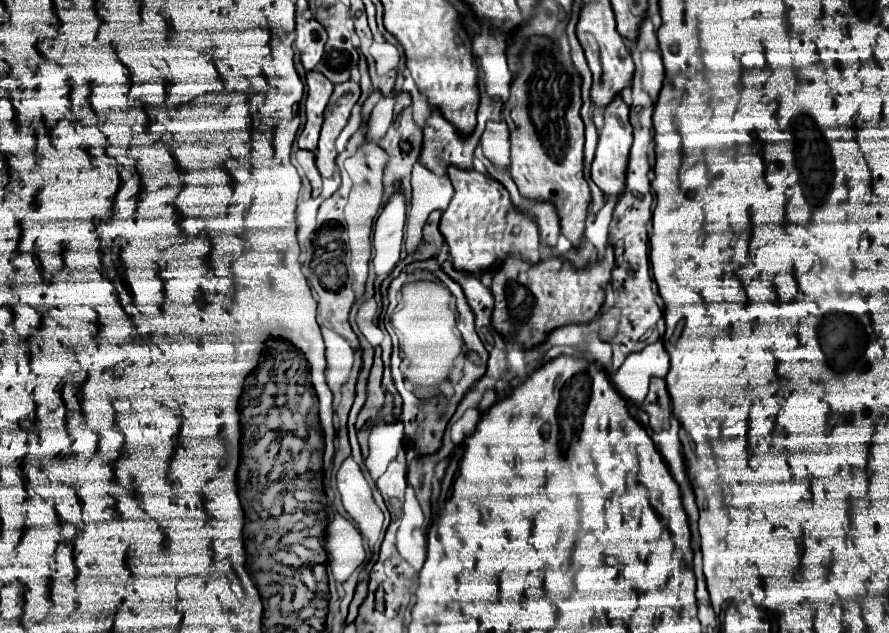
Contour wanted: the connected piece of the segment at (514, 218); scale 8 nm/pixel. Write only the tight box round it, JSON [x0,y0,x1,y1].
[439,168,539,276]

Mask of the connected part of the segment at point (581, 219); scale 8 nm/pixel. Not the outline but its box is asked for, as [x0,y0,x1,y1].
[505,36,591,248]

